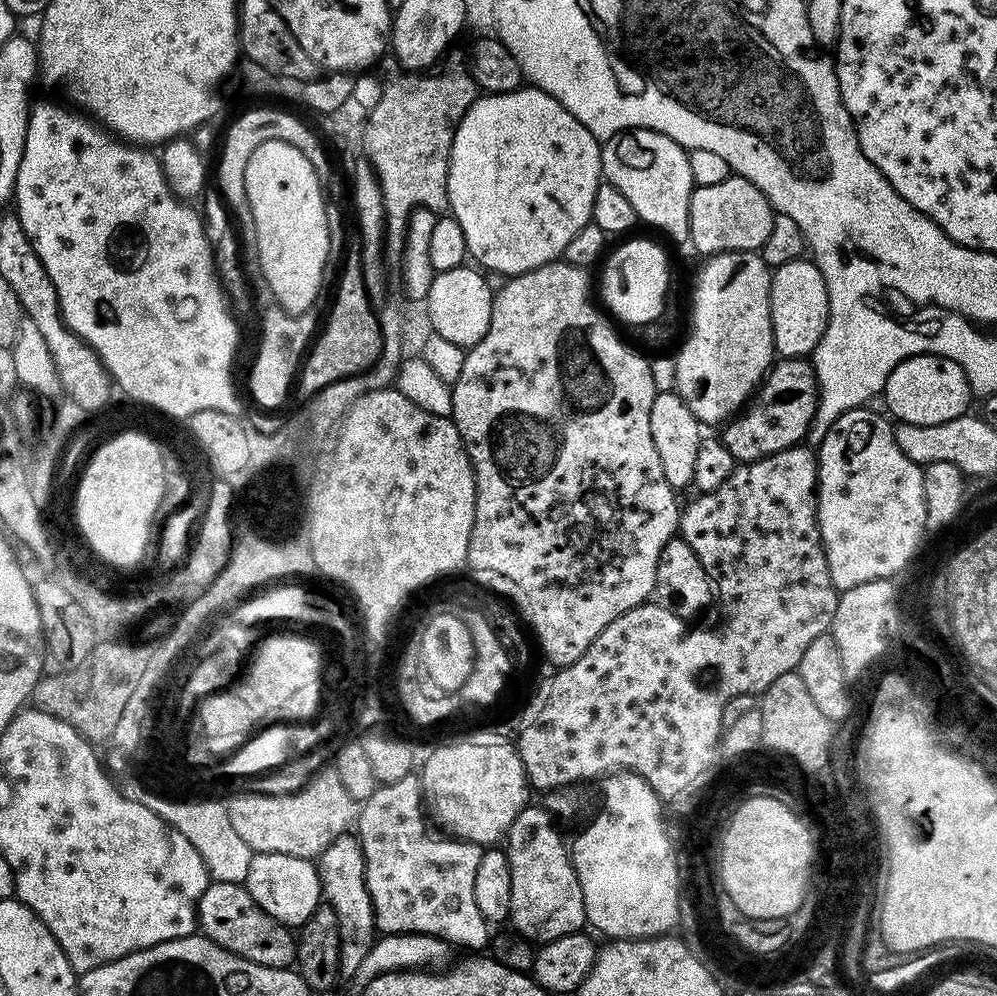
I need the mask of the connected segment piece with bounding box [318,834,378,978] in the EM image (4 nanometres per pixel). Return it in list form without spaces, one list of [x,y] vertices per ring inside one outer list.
[[[345,834],[333,842],[318,857],[318,871],[323,899],[334,910],[340,927],[340,970],[345,977],[352,977],[362,966],[362,958],[370,954],[378,936],[376,912],[364,881],[364,850],[355,835]]]

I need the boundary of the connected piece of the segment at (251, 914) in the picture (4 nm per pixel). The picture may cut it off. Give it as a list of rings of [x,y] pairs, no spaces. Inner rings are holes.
[[[221,880],[209,883],[198,901],[198,928],[209,940],[226,951],[261,964],[267,968],[286,968],[295,961],[296,942],[285,925],[279,924],[248,893],[243,883],[231,884]]]

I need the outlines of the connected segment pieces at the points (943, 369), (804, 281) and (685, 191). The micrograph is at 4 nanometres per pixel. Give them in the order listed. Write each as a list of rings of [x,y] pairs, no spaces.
[[[912,356],[904,360],[888,375],[882,401],[899,423],[914,426],[938,426],[969,411],[968,403],[974,400],[972,387],[958,362],[945,356]]]
[[[801,258],[786,262],[786,266],[772,272],[770,286],[770,318],[772,343],[775,351],[784,358],[808,358],[815,352],[828,325],[830,302],[826,278],[811,259]]]
[[[629,128],[627,132],[619,132],[603,141],[600,167],[603,179],[626,194],[643,223],[645,220],[661,228],[670,239],[684,242],[688,240],[688,207],[694,187],[688,156],[685,149],[660,132],[651,132],[649,128]]]

